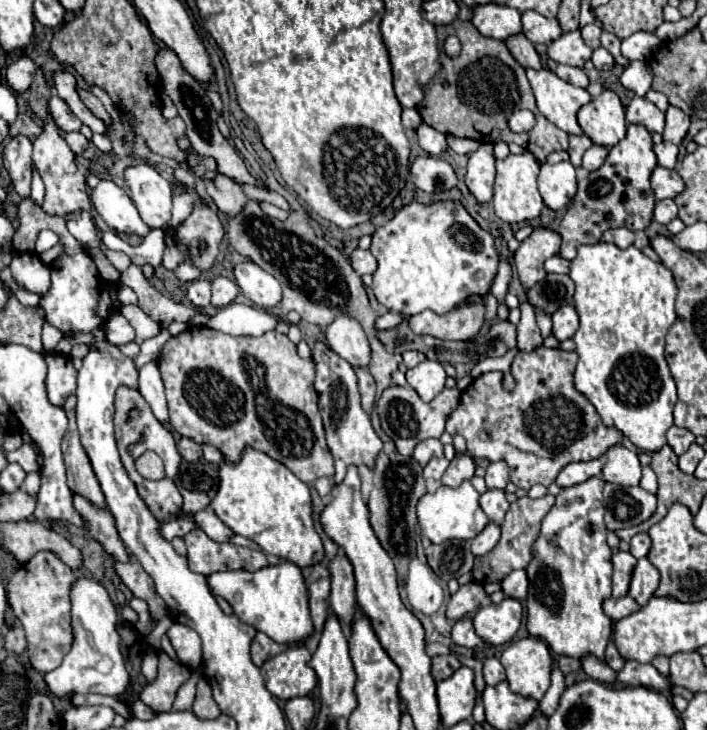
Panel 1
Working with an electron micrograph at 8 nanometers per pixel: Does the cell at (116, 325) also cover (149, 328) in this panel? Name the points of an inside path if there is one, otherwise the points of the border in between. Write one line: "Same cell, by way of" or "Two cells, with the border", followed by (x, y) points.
Two cells, with the border (119, 310), (120, 313), (123, 314), (125, 318), (127, 318), (129, 324), (131, 324), (131, 326), (133, 326), (133, 328), (135, 329), (135, 341)

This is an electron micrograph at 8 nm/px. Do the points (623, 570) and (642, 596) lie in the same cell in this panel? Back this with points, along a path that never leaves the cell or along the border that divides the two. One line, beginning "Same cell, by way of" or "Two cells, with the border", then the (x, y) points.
Two cells, with the border (628, 595), (629, 586), (631, 585), (633, 572), (635, 566), (637, 565), (638, 559)

